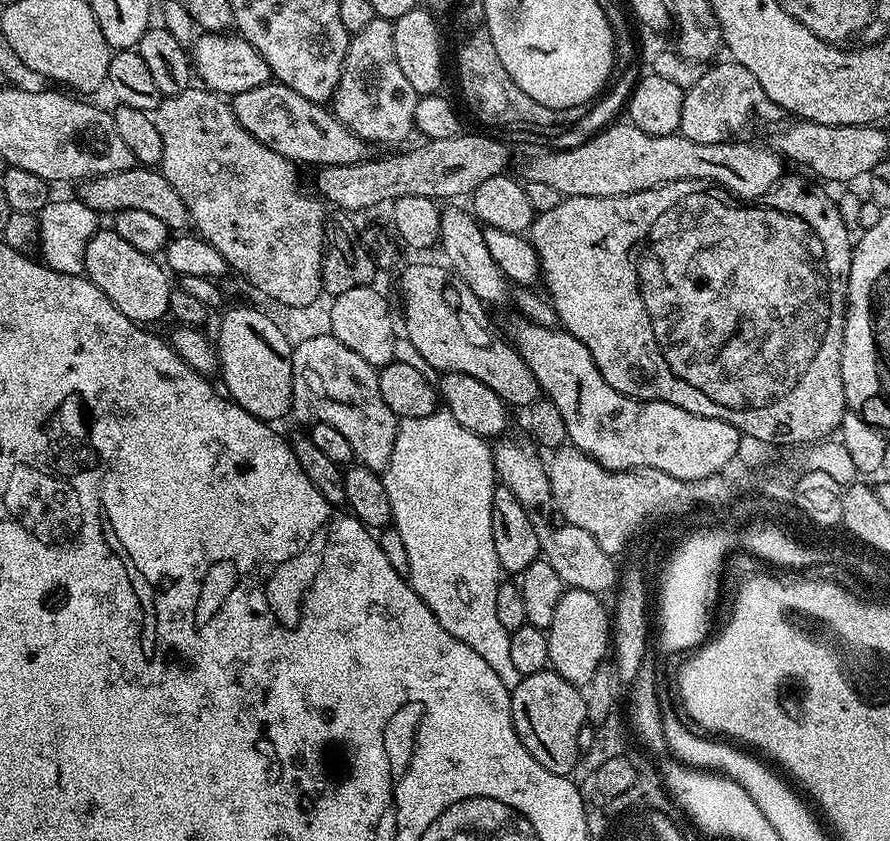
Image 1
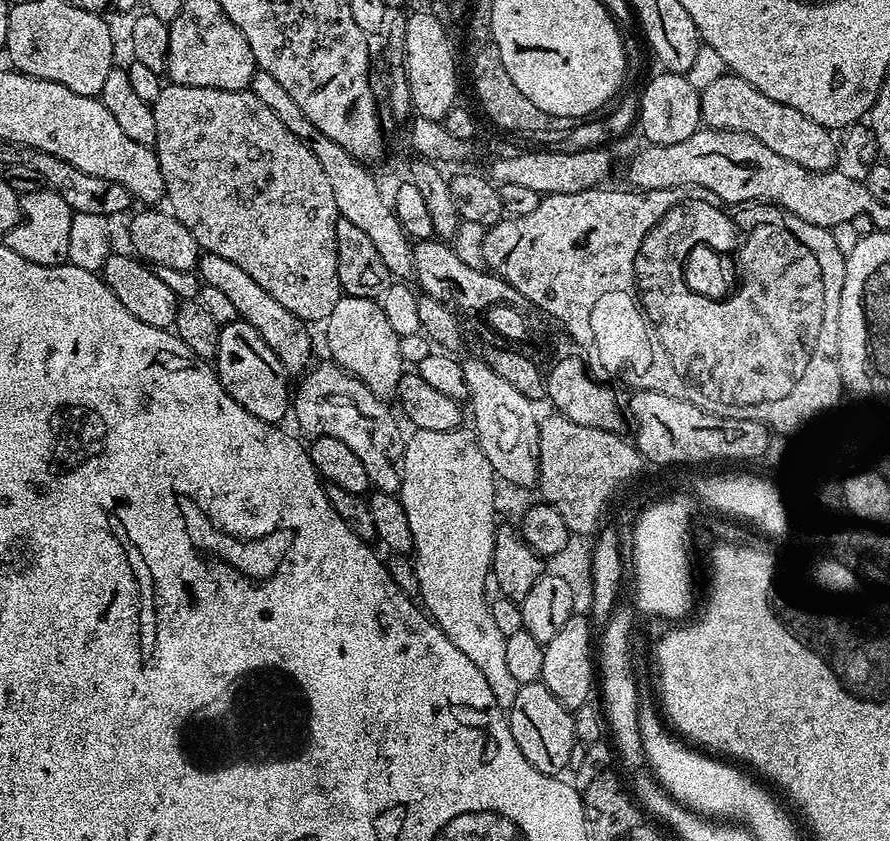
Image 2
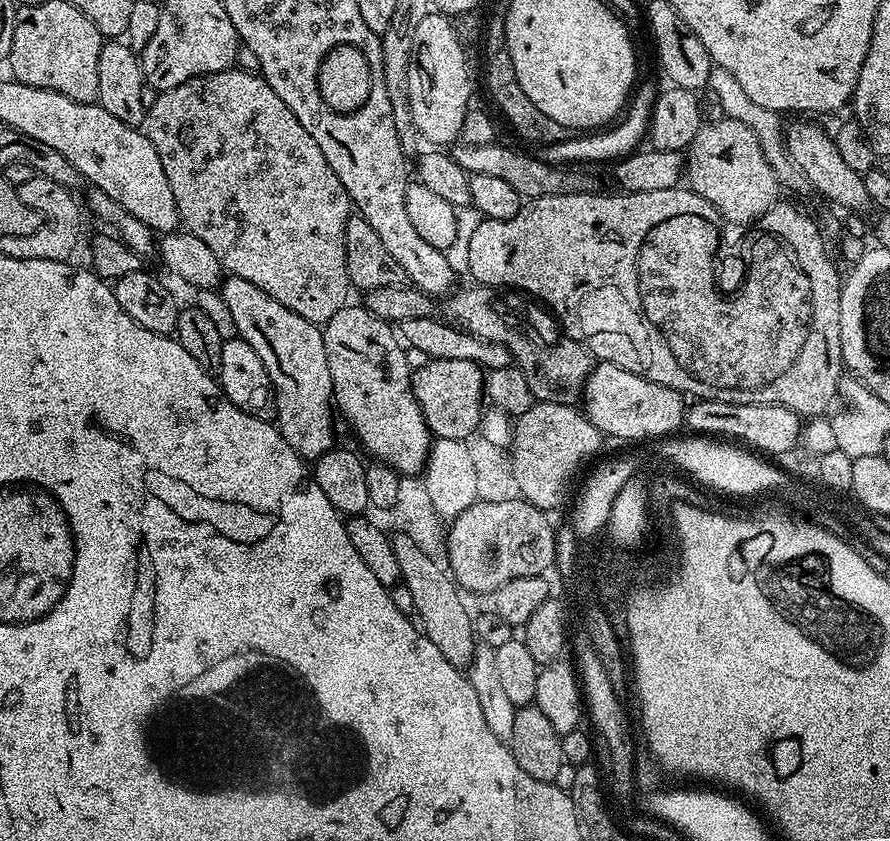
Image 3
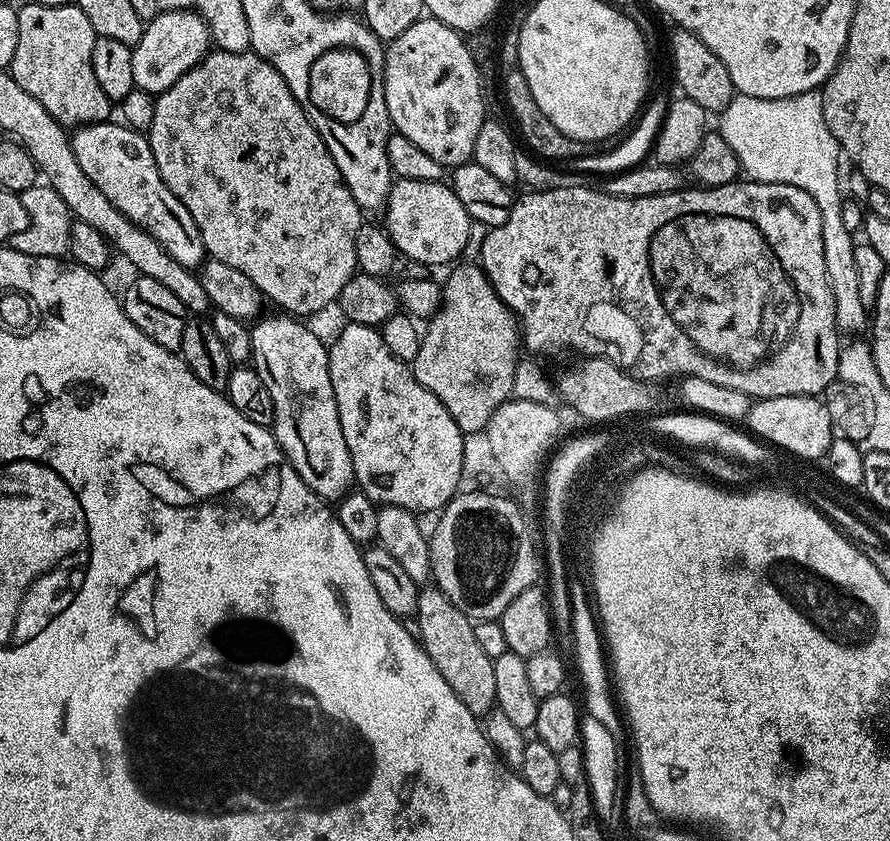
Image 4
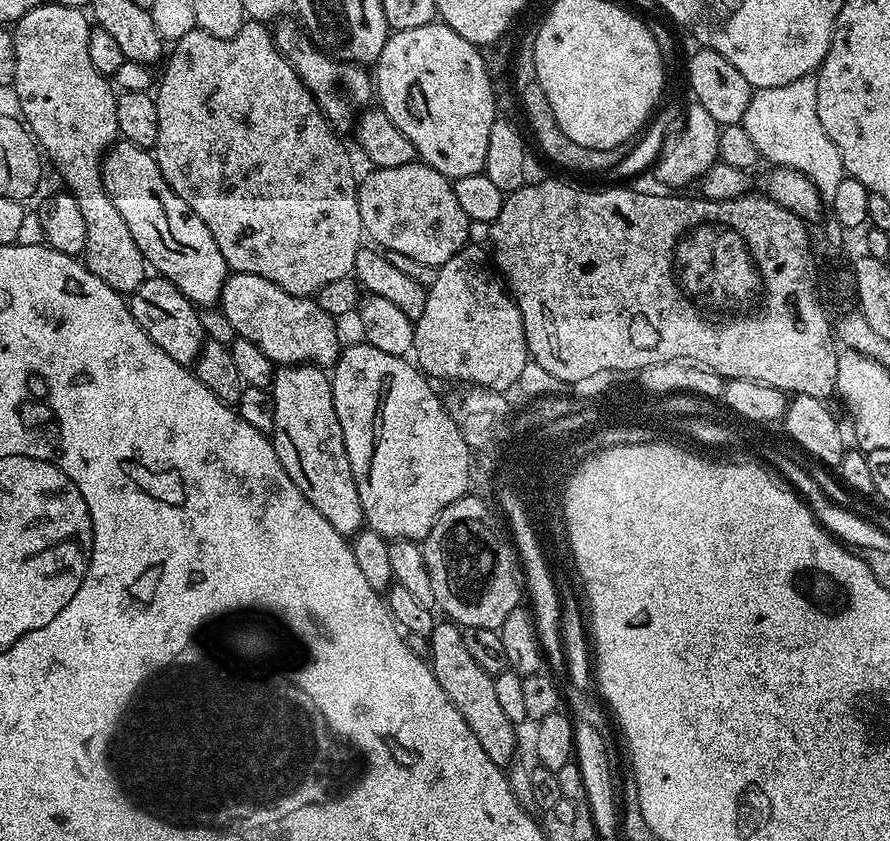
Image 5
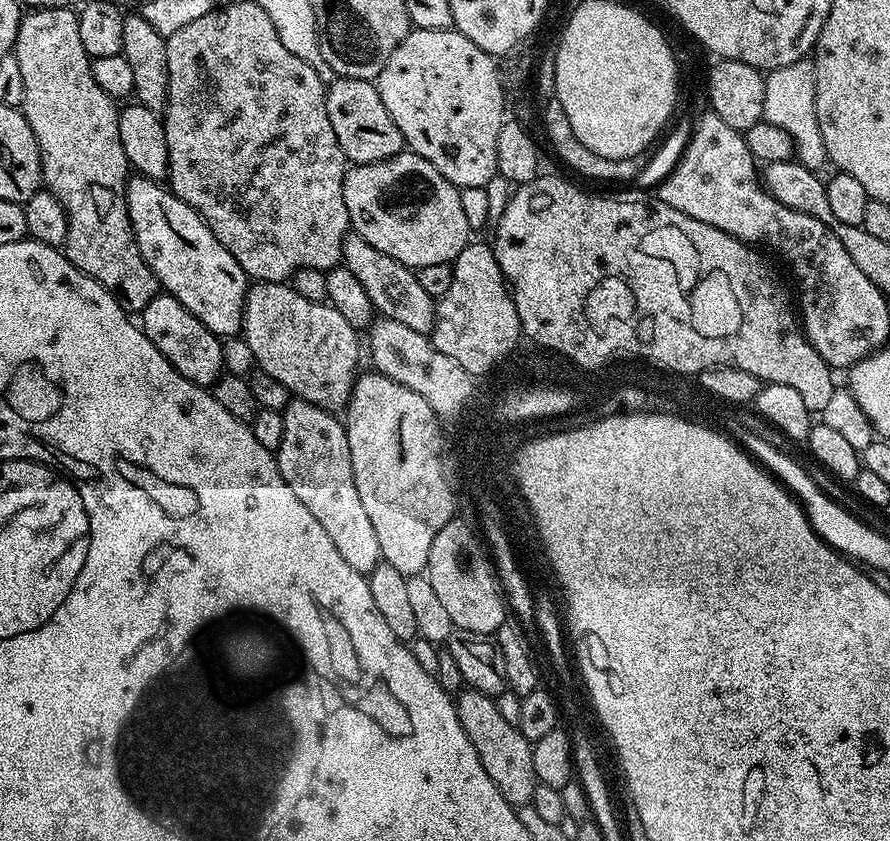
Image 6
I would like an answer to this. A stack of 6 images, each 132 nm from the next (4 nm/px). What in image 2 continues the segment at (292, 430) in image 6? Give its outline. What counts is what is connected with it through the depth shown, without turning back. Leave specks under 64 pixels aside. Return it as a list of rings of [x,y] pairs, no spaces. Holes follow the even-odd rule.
[[[204,252],[199,259],[198,275],[205,284],[215,286],[230,298],[230,303],[234,305],[237,317],[245,320],[262,338],[266,341],[266,346],[278,354],[278,362],[282,362],[284,369],[289,374],[300,374],[309,367],[308,359],[312,356],[312,336],[308,333],[309,325],[300,320],[282,302],[277,302],[269,292],[262,290],[246,270],[234,266],[234,262],[229,262],[226,258],[221,258],[219,254]]]

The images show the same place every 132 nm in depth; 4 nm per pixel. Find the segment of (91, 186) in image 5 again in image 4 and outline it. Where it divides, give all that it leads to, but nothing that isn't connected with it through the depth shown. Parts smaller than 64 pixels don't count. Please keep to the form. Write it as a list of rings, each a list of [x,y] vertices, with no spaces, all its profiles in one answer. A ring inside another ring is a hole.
[[[39,2],[19,5],[18,47],[14,49],[10,75],[62,125],[103,124],[114,112],[113,101],[106,98],[106,90],[94,78],[92,51],[96,37],[90,18],[75,2],[62,6],[42,6]]]

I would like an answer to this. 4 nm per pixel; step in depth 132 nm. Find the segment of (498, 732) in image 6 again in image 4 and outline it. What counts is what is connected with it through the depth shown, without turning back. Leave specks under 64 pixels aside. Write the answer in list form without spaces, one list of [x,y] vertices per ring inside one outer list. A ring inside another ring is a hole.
[[[421,587],[419,594],[415,616],[422,630],[419,639],[421,646],[426,650],[430,662],[434,662],[438,674],[446,678],[450,690],[462,698],[462,706],[466,706],[470,714],[478,718],[487,717],[496,708],[494,660],[482,651],[482,645],[476,641],[474,621],[462,614],[462,610],[458,610],[458,606],[454,606],[454,602],[450,602],[450,598],[446,598],[438,587]]]

